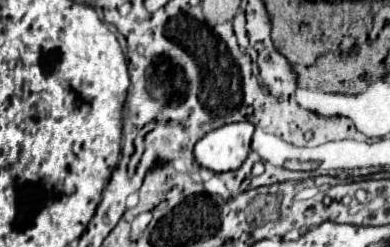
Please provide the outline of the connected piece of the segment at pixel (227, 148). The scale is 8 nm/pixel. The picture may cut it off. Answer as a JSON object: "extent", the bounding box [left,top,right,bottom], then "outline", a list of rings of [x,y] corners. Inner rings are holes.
{"extent":[195,122,251,172],"outline":[[[235,122],[211,130],[195,144],[195,160],[213,172],[237,170],[249,154],[251,136],[251,122]]]}

